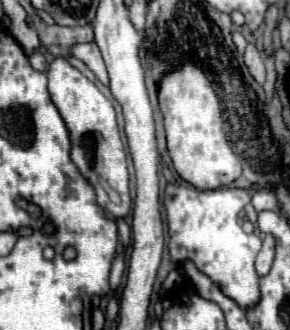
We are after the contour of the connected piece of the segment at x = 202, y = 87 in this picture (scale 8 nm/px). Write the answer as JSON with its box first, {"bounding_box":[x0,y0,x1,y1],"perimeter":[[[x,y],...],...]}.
{"bounding_box":[158,61,242,189],"perimeter":[[[184,61],[172,71],[164,73],[158,87],[158,103],[164,113],[168,153],[172,157],[176,173],[184,181],[196,189],[220,189],[228,187],[242,175],[242,165],[222,129],[224,119],[218,95],[214,91],[210,75],[202,67]]]}

